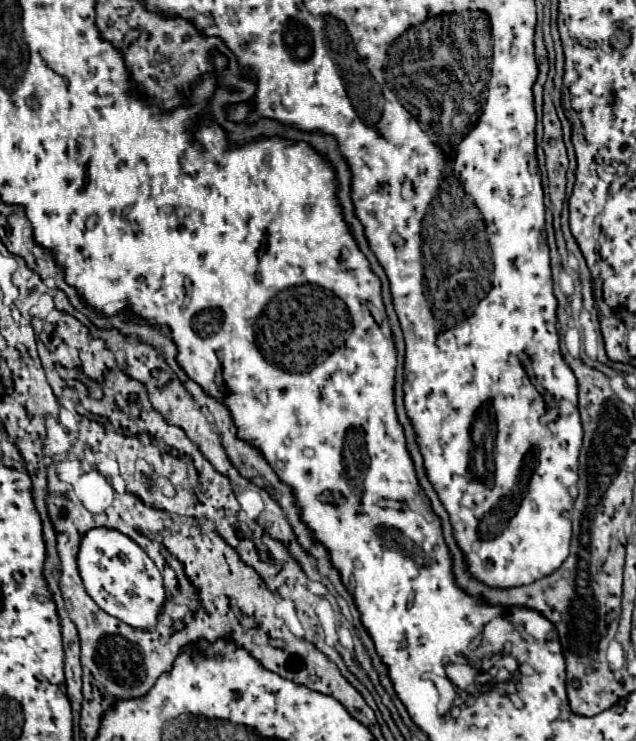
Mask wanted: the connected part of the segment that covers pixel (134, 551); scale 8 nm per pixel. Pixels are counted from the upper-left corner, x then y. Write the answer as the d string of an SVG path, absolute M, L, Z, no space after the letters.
M91 528L81 538L81 546L77 552L77 568L87 594L95 600L99 608L103 608L105 612L109 612L111 616L123 620L125 624L133 628L153 628L153 624L157 622L157 612L161 610L161 604L165 602L163 578L157 572L157 566L153 564L153 560L129 536L111 528Z

